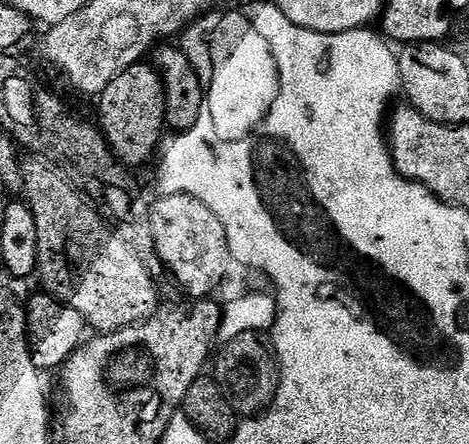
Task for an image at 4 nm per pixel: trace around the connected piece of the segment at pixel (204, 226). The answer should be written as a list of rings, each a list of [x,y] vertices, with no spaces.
[[[160,194],[151,203],[150,228],[154,231],[154,246],[165,271],[189,294],[189,299],[204,300],[224,282],[228,265],[234,259],[226,240],[222,220],[202,200],[189,194]]]

